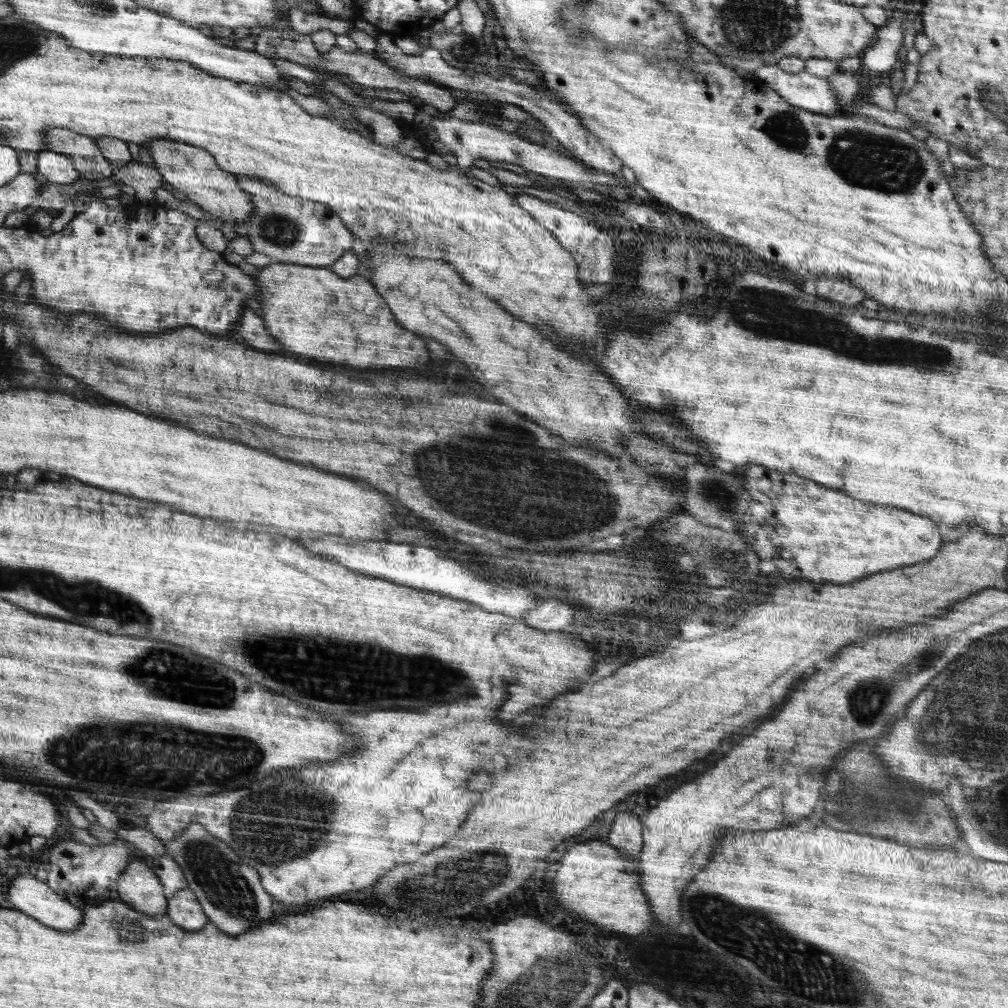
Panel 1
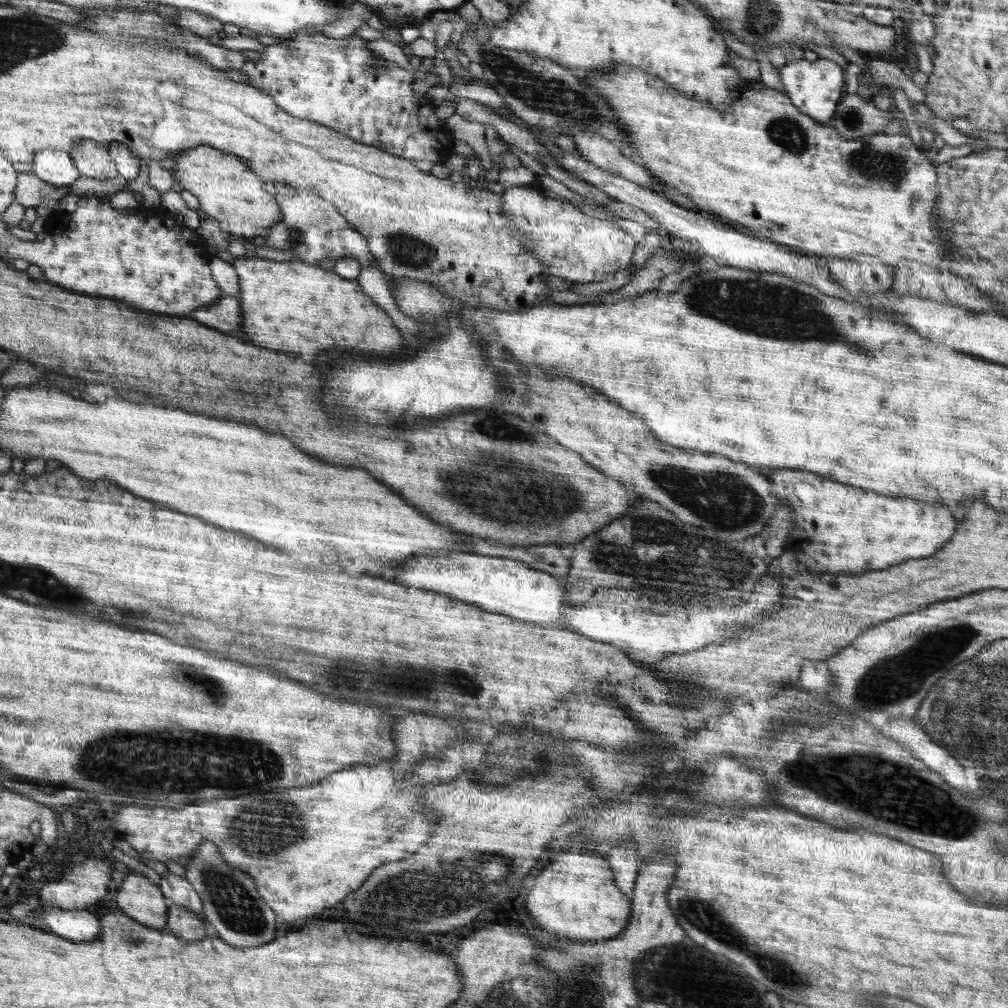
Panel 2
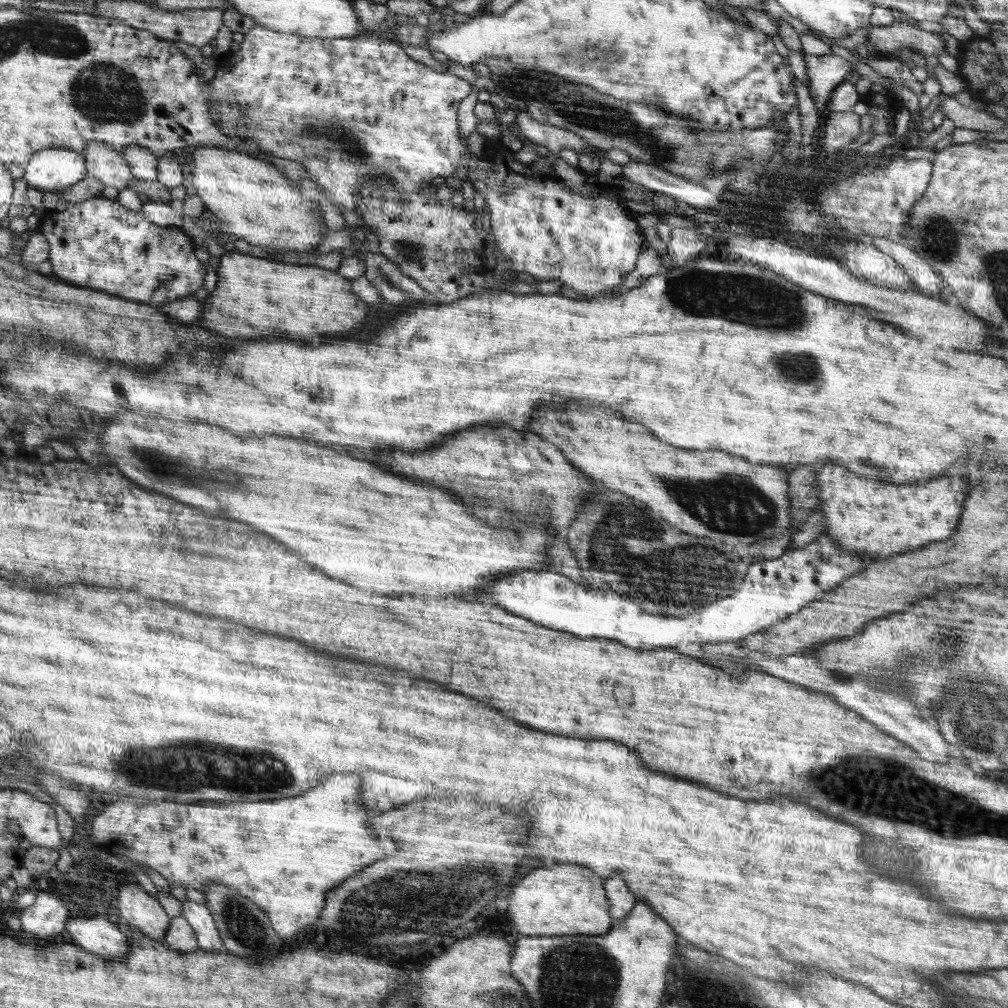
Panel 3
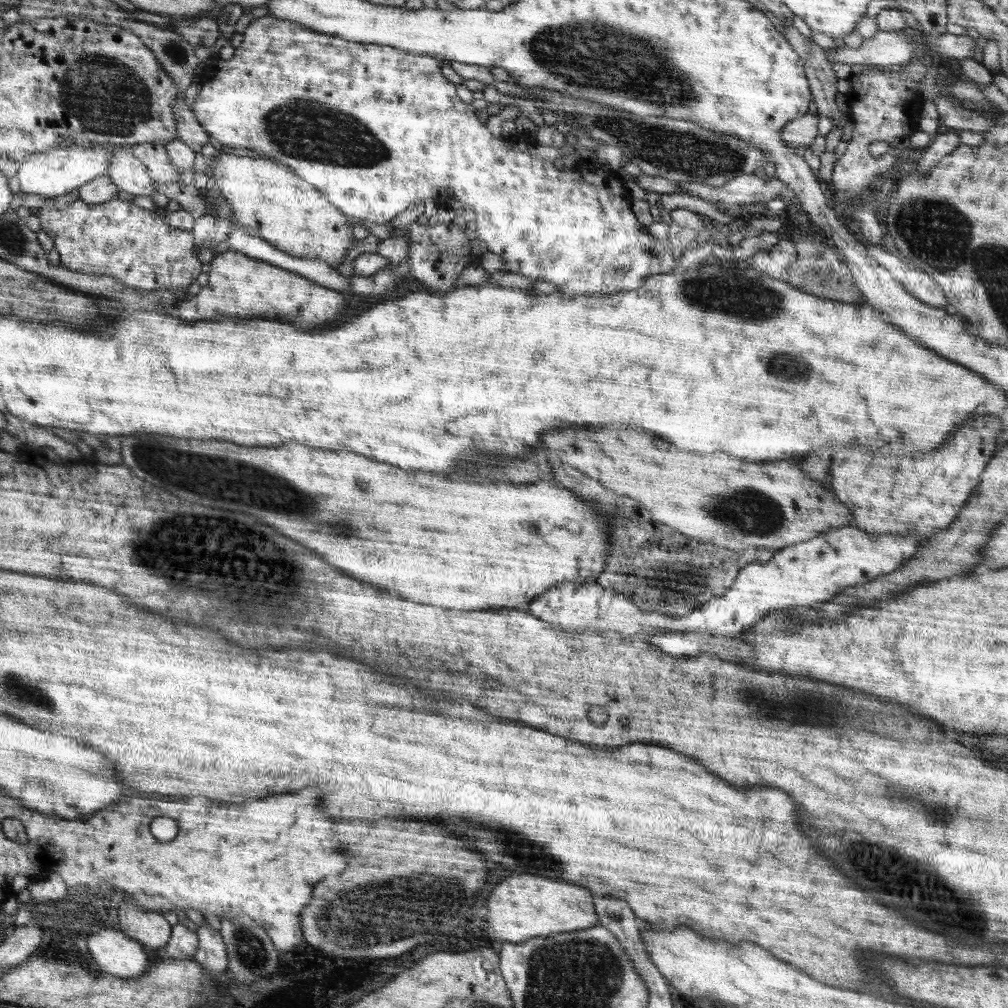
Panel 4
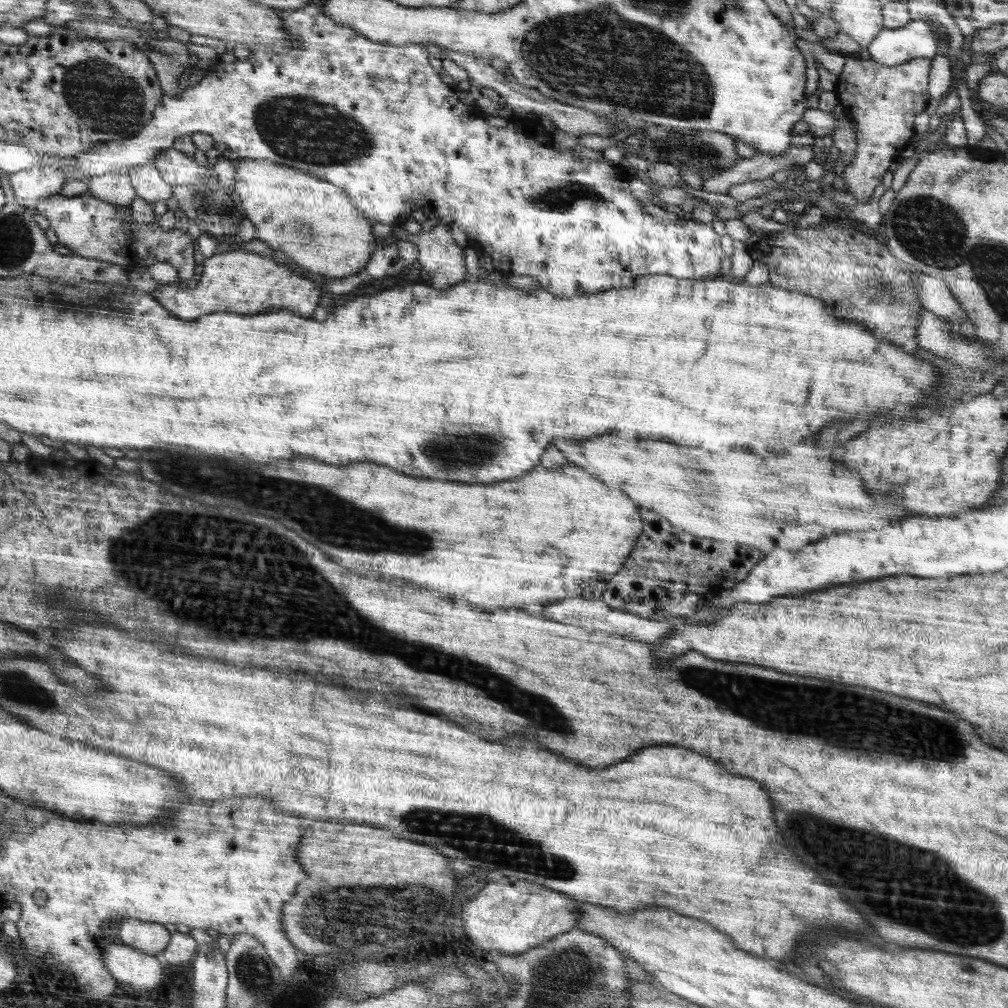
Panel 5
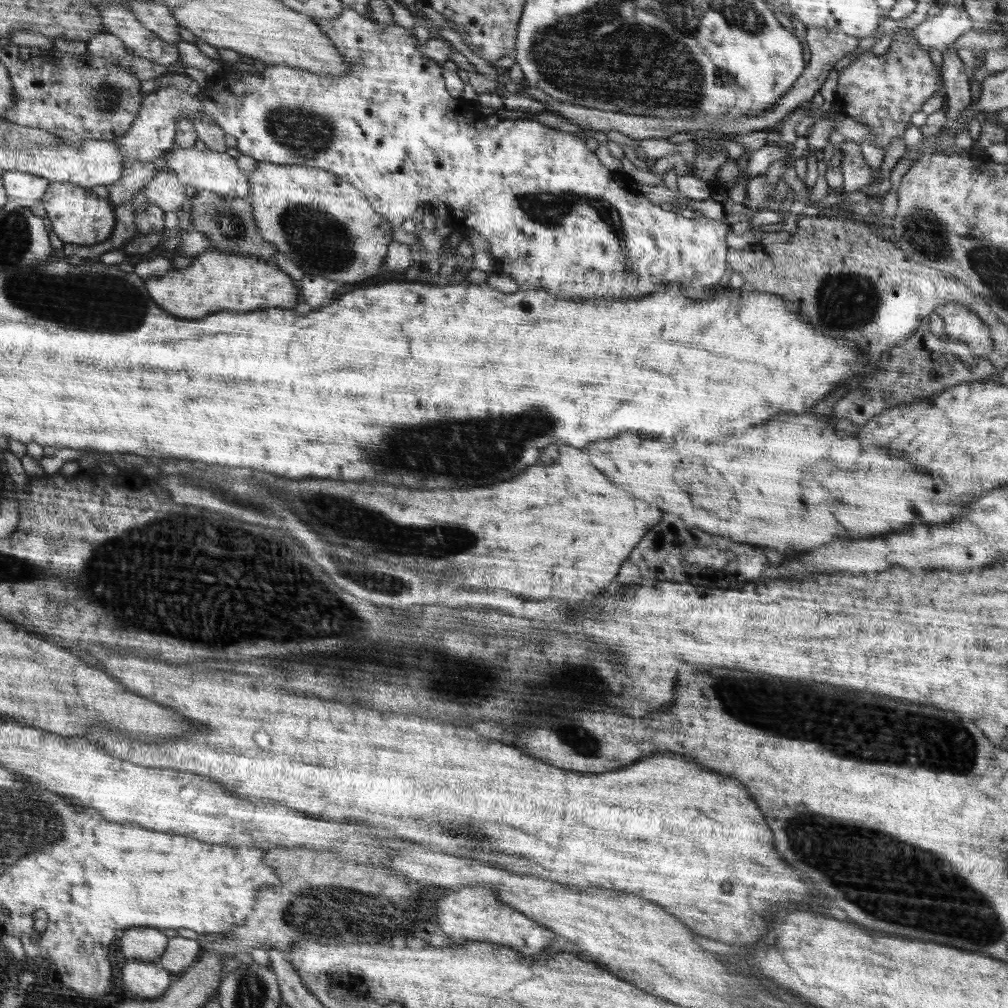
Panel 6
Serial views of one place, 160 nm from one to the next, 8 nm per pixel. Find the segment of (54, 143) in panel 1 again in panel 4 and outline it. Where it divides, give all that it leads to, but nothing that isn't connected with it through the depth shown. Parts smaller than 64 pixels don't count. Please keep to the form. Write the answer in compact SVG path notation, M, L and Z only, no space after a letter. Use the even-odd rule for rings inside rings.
M116 145L113 149L113 162L108 168L108 178L117 188L130 195L150 196L156 188L156 181L149 169L131 152L129 145Z

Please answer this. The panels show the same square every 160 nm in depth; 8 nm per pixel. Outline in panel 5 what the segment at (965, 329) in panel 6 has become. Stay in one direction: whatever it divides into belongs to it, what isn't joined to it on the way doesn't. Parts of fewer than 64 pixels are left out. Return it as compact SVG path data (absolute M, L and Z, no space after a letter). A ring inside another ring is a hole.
M918 273L915 276L915 289L919 301L927 311L950 322L962 323L967 319L964 308L958 304L941 280L924 273Z

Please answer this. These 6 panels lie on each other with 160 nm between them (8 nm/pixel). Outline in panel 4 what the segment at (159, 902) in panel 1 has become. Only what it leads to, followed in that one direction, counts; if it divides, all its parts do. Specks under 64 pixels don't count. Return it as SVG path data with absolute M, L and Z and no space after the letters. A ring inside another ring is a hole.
M124 904L120 906L121 932L129 935L150 948L161 948L168 944L170 938L170 924L164 920L162 914L154 914L150 910L142 910L138 906Z

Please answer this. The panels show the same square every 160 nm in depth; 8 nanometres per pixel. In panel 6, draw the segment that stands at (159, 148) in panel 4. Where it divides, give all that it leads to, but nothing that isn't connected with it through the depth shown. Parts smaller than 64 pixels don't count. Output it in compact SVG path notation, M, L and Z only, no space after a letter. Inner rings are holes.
M174 146L165 156L166 170L177 174L179 180L187 186L193 186L196 190L216 192L224 196L236 196L247 199L250 187L247 176L236 165L236 158L226 152L221 153L208 148L200 151L196 147L190 149Z

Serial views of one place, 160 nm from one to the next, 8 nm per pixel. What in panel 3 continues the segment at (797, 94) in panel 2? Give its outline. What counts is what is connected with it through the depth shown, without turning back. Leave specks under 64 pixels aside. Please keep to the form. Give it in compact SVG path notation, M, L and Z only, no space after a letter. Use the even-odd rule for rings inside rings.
M805 54L804 62L806 63L810 96L824 121L831 94L838 85L847 80L849 72L852 70L852 64L834 54L829 56Z

